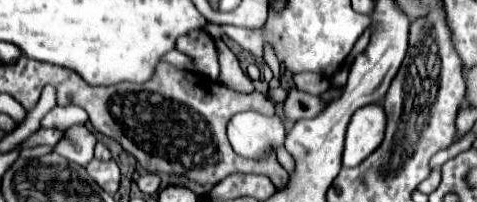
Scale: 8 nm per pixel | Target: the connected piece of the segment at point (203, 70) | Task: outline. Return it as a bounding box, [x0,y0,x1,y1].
[176,31,220,79]

